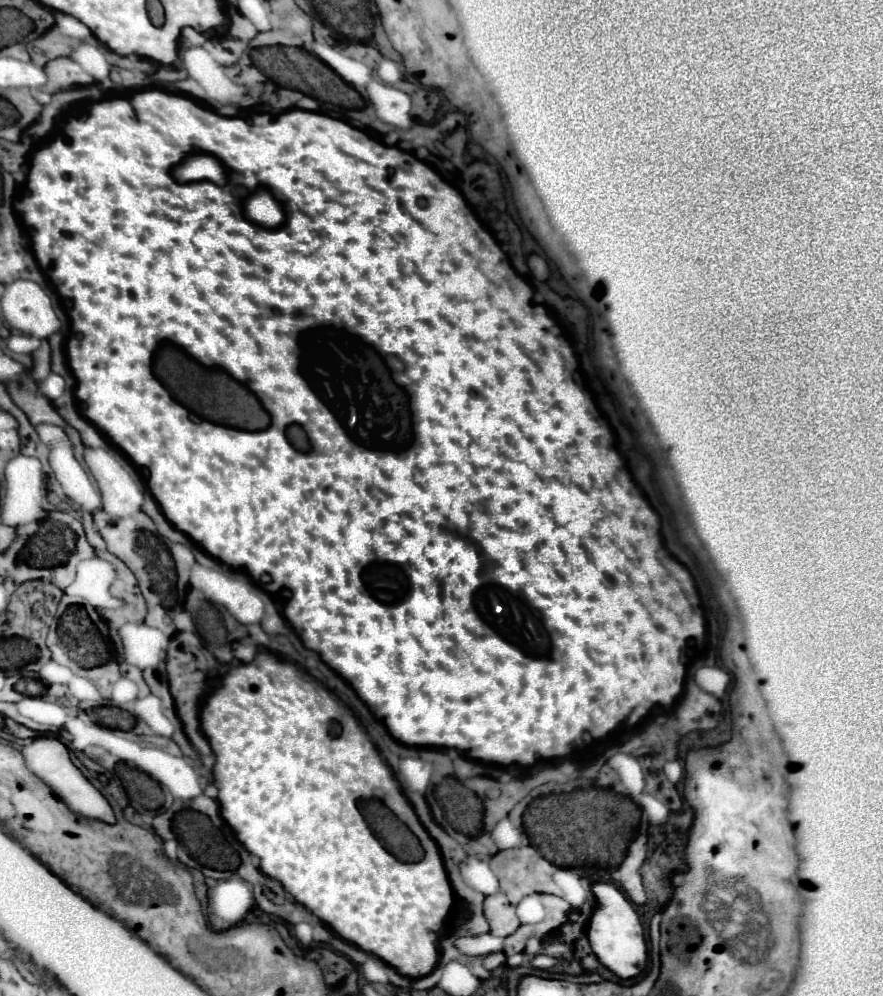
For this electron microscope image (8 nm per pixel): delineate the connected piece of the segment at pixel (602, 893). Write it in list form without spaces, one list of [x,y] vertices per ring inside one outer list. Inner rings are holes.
[[[594,883],[592,893],[596,897],[596,907],[588,923],[588,941],[592,951],[596,953],[600,963],[618,977],[630,979],[640,975],[646,967],[646,939],[638,913],[624,897],[624,893],[612,883]]]

